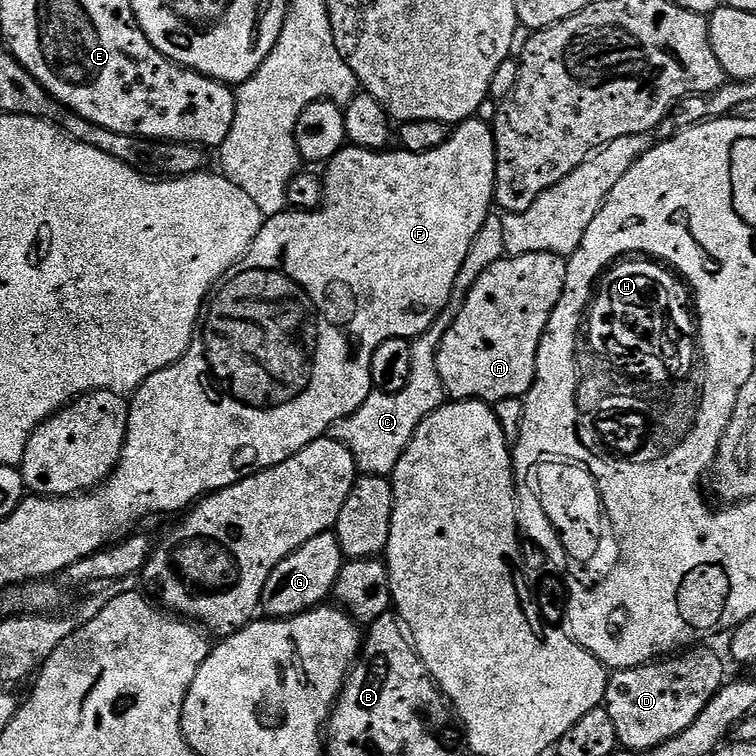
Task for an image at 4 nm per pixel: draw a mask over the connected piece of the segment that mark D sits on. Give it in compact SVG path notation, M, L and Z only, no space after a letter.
M693 646L637 668L622 668L608 677L604 704L618 730L621 749L643 754L682 734L702 714L704 707L725 683L724 664L708 646Z

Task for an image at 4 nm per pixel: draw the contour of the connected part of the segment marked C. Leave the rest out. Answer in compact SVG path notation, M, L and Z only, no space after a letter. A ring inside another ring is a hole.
M493 210L488 213L486 222L482 222L482 230L478 230L478 235L474 238L474 243L470 246L470 254L466 254L466 262L462 262L462 270L458 274L458 278L454 282L454 290L452 291L452 300L446 306L446 310L435 320L430 326L430 330L426 330L423 334L415 337L411 341L412 345L412 369L410 370L410 382L406 382L406 386L397 392L377 392L372 391L366 398L366 402L362 402L360 409L354 414L350 414L345 420L339 420L331 430L331 439L342 442L350 450L350 454L354 454L356 459L356 467L365 476L387 476L391 477L392 471L398 466L398 458L402 458L402 454L406 450L406 446L414 438L414 434L418 430L418 426L431 412L437 412L438 409L446 402L446 393L444 383L438 374L438 362L436 355L440 349L442 338L446 334L446 330L450 330L450 326L454 322L454 318L460 313L460 307L464 305L464 300L468 296L468 291L474 286L474 282L478 282L478 278L482 274L486 274L486 270L490 270L490 266L494 266L494 262L505 259L506 256L506 230L504 229L504 216L499 211Z

